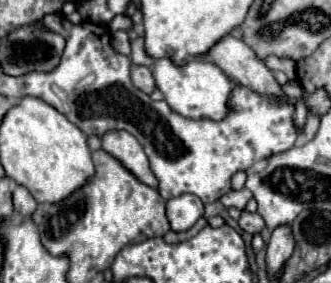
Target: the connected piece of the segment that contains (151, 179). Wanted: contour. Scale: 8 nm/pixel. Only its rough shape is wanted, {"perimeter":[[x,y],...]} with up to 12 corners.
{"perimeter":[[123,130],[105,132],[101,146],[143,184],[157,188],[143,146]]}

